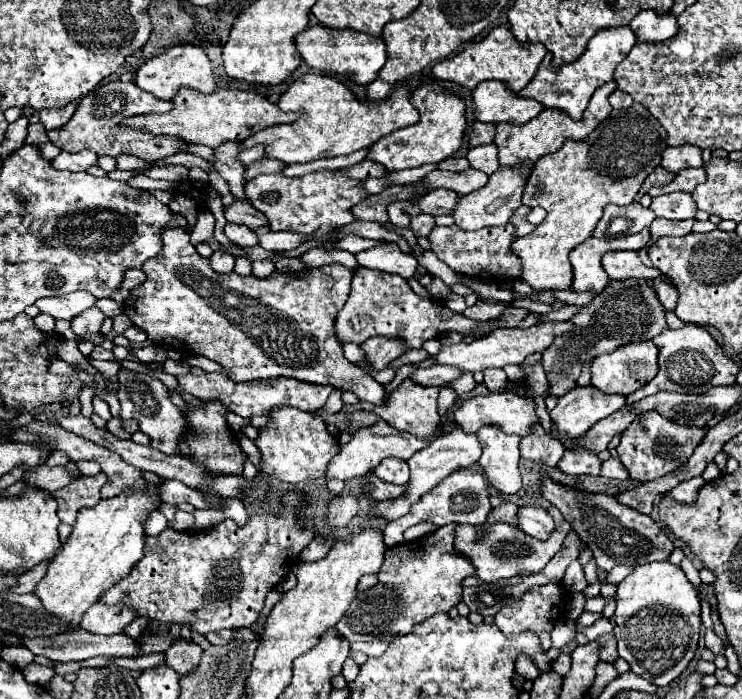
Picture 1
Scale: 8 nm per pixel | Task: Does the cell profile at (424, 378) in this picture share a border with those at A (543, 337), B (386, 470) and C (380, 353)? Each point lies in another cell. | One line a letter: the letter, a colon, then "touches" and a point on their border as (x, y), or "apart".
A: touches (450, 365)
B: apart
C: apart

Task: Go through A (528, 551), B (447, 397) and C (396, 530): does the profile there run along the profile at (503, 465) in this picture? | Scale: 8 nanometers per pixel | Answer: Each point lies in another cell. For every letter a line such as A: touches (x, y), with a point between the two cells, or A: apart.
A: apart
B: apart
C: touches (488, 480)

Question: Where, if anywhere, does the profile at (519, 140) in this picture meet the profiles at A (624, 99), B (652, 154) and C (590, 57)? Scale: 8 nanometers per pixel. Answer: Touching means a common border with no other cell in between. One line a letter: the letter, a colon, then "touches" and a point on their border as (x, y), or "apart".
A: touches (608, 100)
B: touches (573, 139)
C: touches (586, 106)

